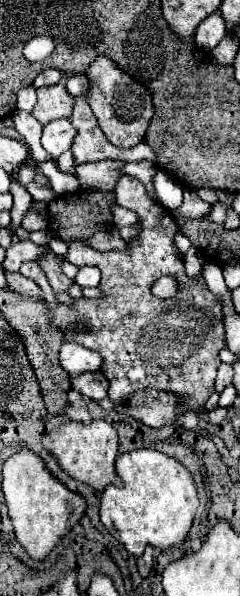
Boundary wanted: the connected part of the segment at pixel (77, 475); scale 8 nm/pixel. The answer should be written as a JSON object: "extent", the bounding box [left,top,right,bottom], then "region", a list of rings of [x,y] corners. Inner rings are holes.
{"extent":[43,419,123,491],"region":[[[103,419],[91,421],[89,425],[85,423],[65,423],[53,433],[47,435],[43,447],[47,453],[51,453],[59,467],[71,475],[75,481],[81,481],[95,491],[103,491],[107,485],[119,485],[123,487],[119,475],[115,473],[115,457],[117,457],[117,431]]]}

